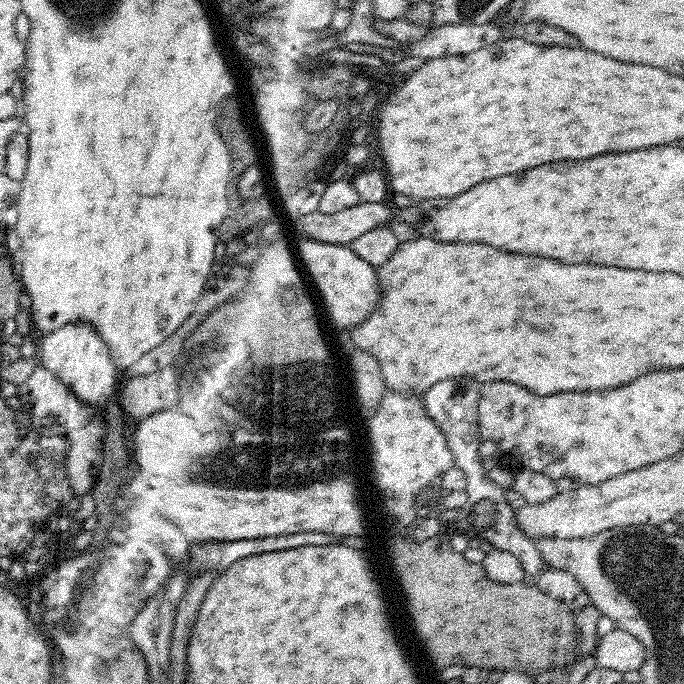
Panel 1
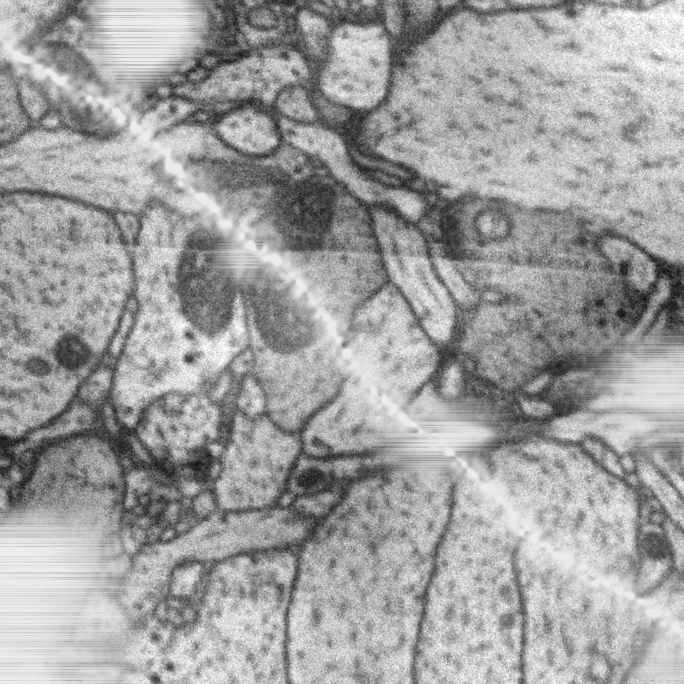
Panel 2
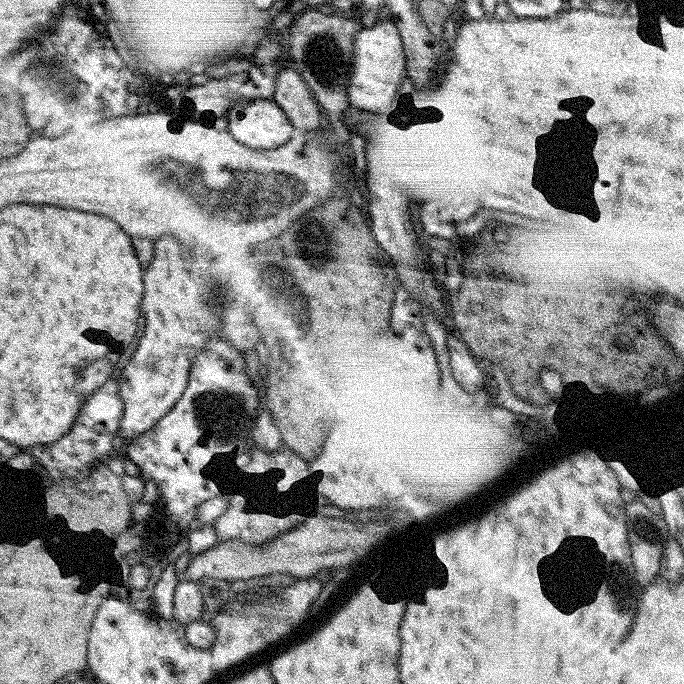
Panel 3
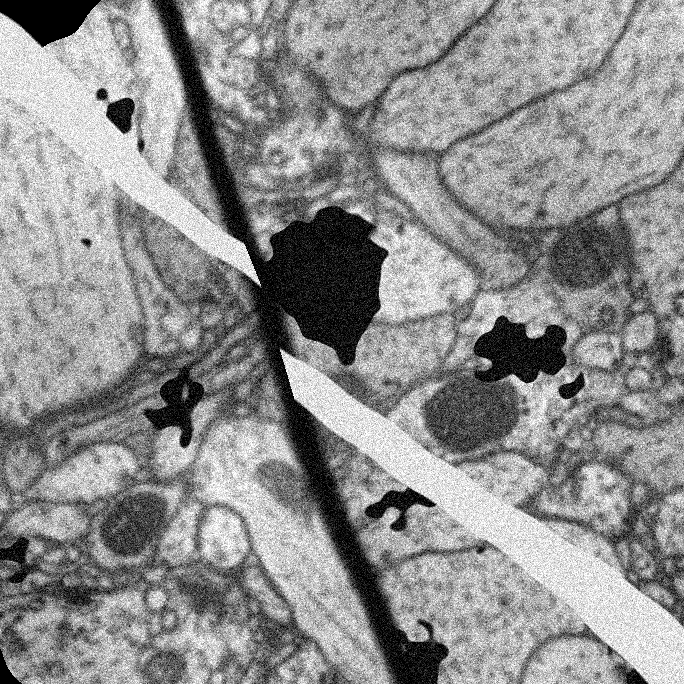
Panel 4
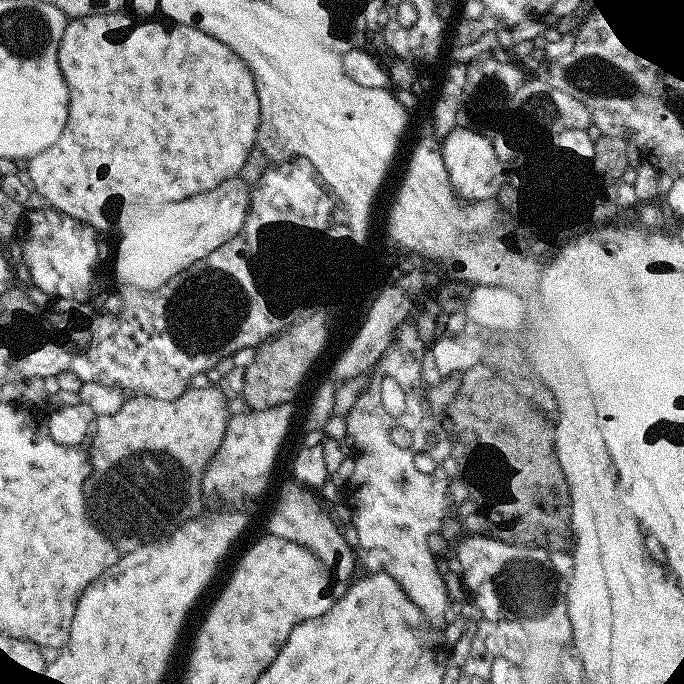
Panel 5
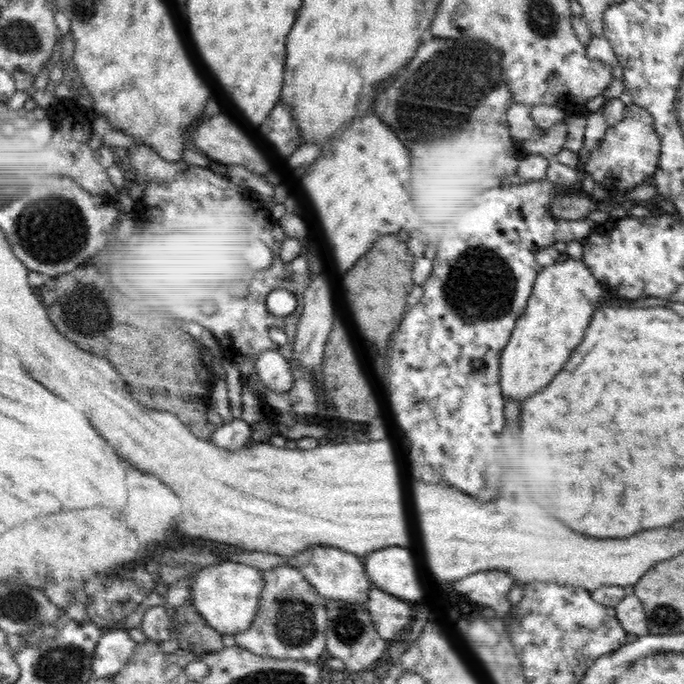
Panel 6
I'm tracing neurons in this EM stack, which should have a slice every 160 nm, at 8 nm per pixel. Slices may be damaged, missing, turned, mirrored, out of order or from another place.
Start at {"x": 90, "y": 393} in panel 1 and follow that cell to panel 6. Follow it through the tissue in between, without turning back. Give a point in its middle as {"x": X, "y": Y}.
{"x": 225, "y": 594}

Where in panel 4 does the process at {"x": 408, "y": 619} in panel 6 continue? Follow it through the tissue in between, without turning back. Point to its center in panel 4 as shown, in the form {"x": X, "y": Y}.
{"x": 176, "y": 547}

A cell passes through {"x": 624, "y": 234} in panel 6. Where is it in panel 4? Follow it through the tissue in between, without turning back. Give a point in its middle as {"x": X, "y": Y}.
{"x": 597, "y": 493}

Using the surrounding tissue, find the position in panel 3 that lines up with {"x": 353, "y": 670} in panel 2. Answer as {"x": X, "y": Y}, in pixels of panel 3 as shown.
{"x": 340, "y": 648}

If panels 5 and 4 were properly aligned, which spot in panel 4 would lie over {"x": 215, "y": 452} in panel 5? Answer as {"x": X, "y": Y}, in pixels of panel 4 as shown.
{"x": 508, "y": 275}

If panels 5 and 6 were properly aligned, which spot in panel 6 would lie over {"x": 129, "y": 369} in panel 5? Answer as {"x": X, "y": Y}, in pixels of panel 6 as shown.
{"x": 517, "y": 206}

